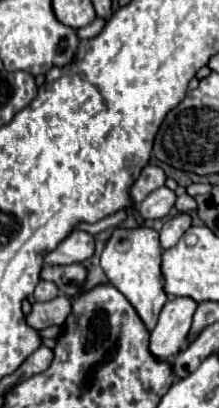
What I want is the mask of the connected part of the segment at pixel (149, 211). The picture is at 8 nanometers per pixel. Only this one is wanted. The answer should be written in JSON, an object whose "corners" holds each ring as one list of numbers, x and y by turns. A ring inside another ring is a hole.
{"corners":[[166,186,154,190,138,208,140,216,146,220,162,220,168,216,170,208,176,202,176,194,172,190,168,190]]}

